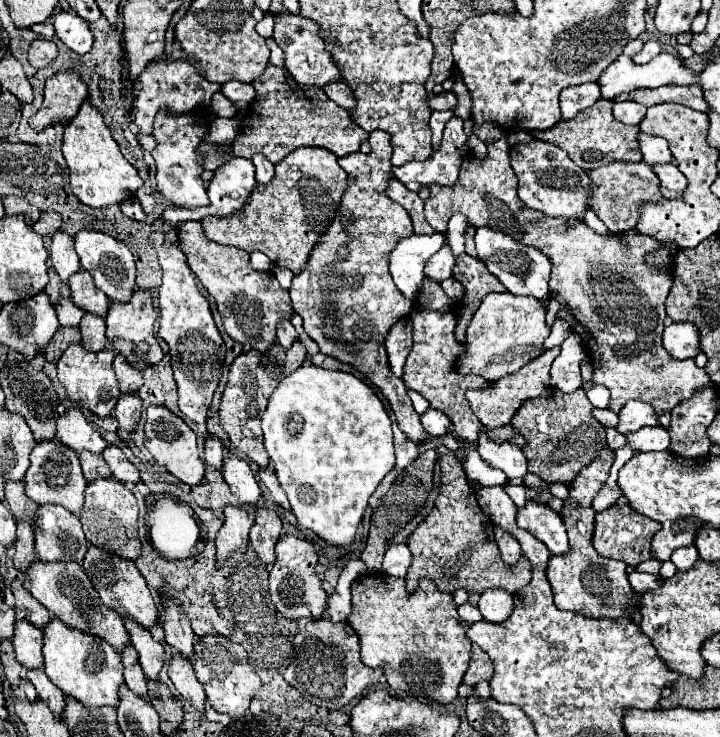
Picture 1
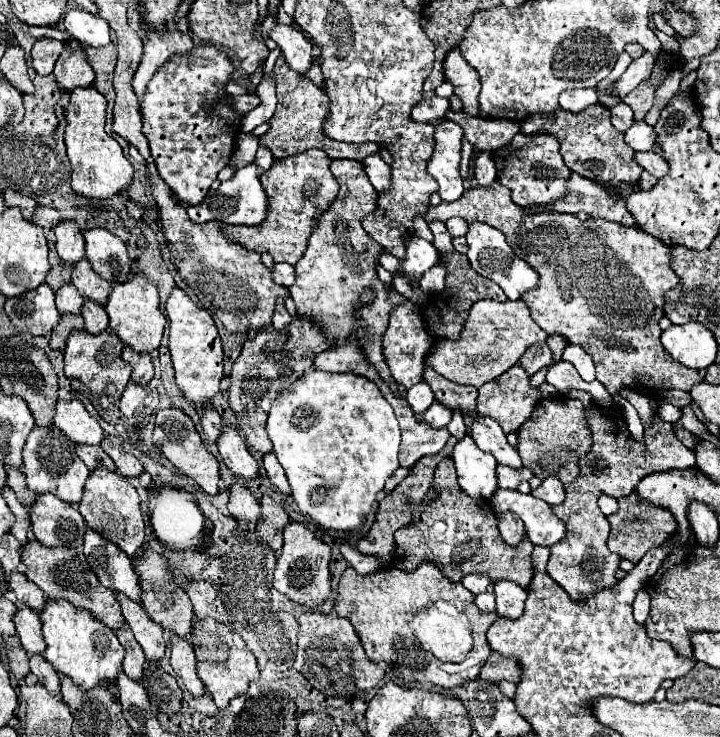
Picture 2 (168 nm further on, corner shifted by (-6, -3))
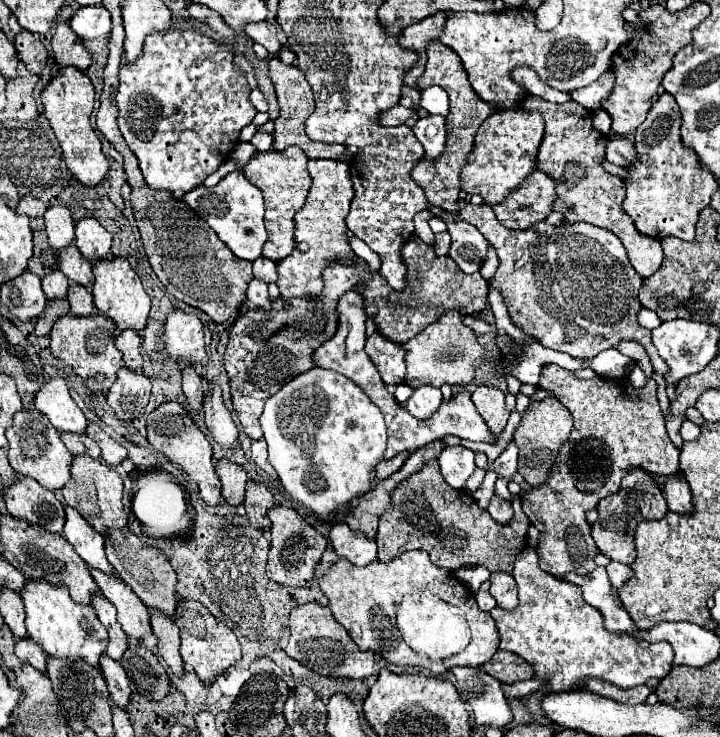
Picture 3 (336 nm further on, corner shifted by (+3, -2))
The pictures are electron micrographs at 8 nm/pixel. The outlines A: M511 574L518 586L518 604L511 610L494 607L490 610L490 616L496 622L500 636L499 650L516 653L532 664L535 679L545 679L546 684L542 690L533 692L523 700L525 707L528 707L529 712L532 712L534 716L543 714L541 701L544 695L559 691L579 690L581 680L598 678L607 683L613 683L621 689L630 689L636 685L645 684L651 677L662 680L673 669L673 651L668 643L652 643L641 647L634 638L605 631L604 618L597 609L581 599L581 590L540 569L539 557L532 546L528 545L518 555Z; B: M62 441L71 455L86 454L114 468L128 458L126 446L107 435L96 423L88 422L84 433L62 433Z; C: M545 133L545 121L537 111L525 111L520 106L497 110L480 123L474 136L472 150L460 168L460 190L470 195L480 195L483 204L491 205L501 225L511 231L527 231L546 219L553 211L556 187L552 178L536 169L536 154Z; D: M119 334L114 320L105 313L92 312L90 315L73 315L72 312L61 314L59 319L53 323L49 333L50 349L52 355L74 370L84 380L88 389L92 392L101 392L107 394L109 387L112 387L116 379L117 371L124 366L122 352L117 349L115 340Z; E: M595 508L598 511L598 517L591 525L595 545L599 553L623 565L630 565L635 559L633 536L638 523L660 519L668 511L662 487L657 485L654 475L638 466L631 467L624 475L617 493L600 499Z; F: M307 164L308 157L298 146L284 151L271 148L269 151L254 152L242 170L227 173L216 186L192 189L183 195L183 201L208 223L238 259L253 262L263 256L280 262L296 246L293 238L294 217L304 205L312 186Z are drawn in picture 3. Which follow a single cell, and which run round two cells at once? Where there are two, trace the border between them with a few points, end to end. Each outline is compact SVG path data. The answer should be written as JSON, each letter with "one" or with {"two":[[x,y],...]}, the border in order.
{"A":"one","B":{"two":[[84,432],[99,447],[101,459]]},"C":{"two":[[536,170],[532,170],[501,201],[491,205]]},"D":"one","E":"one","F":{"two":[[242,170],[241,172],[262,193],[264,227],[267,235],[262,246],[263,255]]}}

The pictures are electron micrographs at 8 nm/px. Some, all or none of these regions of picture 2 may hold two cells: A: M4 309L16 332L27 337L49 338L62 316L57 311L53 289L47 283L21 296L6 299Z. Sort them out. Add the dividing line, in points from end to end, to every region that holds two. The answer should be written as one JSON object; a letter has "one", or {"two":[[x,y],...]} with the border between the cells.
{"A":"one"}

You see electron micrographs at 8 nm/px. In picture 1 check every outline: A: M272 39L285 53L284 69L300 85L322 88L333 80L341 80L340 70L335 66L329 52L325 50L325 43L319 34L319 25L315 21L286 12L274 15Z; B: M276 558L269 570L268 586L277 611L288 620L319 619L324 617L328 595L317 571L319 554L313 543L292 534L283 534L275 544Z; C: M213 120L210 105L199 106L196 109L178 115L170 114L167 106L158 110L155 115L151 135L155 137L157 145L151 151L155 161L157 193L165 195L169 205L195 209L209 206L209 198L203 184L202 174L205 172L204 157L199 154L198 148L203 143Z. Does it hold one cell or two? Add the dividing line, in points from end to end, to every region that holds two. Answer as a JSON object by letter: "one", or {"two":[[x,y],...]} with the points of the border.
{"A":"one","B":"one","C":"one"}

